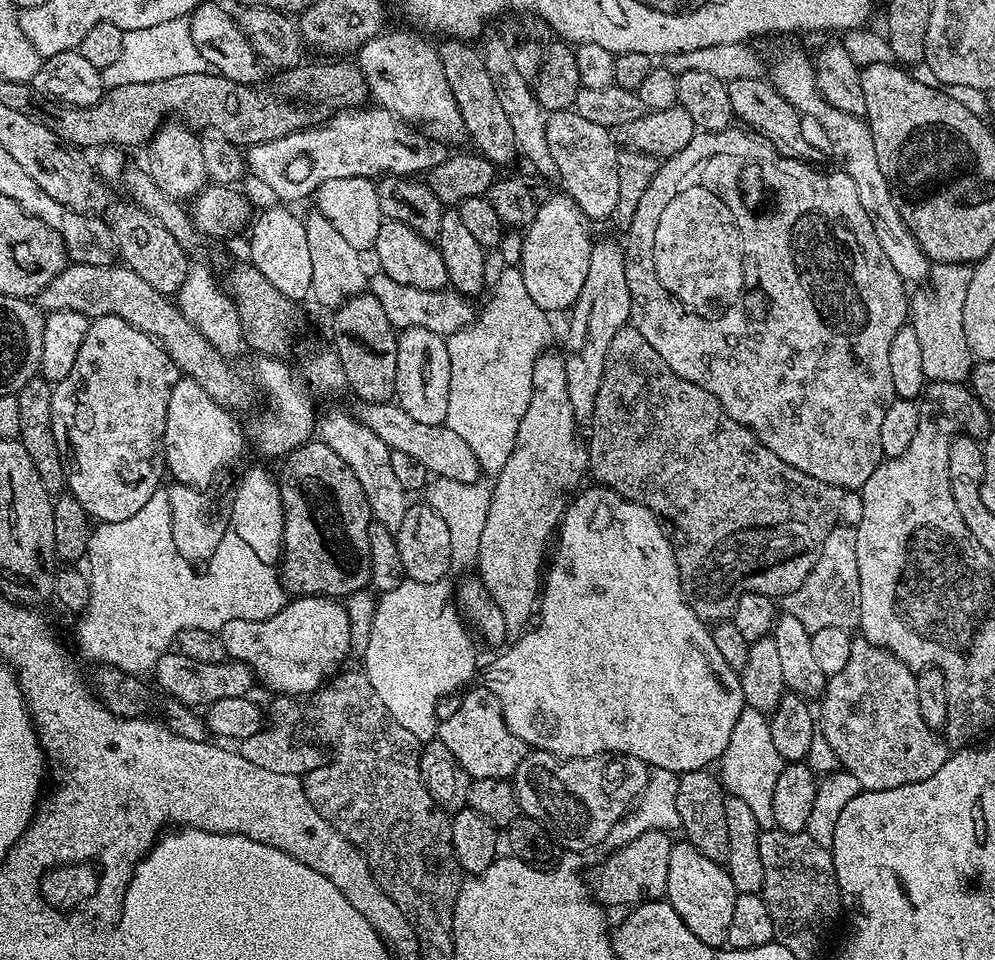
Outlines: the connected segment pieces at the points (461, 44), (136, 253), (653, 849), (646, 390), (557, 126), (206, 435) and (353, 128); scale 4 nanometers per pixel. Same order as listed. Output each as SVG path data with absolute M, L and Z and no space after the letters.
M448 38L443 41L444 45L439 45L438 51L442 70L446 70L446 82L450 84L450 90L454 94L454 102L458 102L460 117L464 123L464 132L472 135L471 147L481 156L491 161L492 164L503 166L508 164L512 159L517 159L516 148L514 144L514 133L510 126L509 119L506 118L505 111L502 110L501 103L498 102L497 95L494 94L493 83L490 82L490 75L486 70L486 63L483 62L481 49L473 46L471 43Z
M126 202L121 208L114 209L112 216L116 221L111 221L110 227L119 259L121 256L124 259L121 261L132 268L138 278L143 278L147 284L154 286L154 290L169 298L175 297L188 281L190 271L188 256L184 253L187 252L185 245L180 244L178 238L174 238L174 234L162 226L162 222L131 203Z
M653 830L634 838L634 842L609 851L608 857L596 868L590 879L590 892L601 905L645 904L647 900L661 899L667 893L666 874L670 870L670 850L674 840L664 830Z
M631 326L618 330L618 334L614 334L614 342L610 342L610 350L606 350L606 366L602 374L602 386L598 386L598 398L594 402L590 431L592 433L586 436L588 472L596 479L593 481L599 487L609 492L617 492L619 496L627 500L638 502L649 508L655 515L659 512L678 512L680 506L684 506L688 500L692 500L696 506L704 504L704 516L714 518L714 522L716 522L714 526L718 526L718 538L726 536L728 546L730 546L730 540L732 540L732 544L734 544L734 540L742 540L742 544L740 544L742 552L730 552L730 548L726 548L728 550L726 560L718 562L716 578L704 578L704 588L700 586L700 592L688 604L690 610L694 610L694 614L698 614L698 618L702 621L727 621L736 612L738 598L747 592L781 598L790 594L791 591L798 590L798 586L806 581L810 570L814 569L814 564L819 558L819 552L822 550L826 538L836 525L841 523L838 505L842 502L845 489L830 486L830 482L818 482L818 478L810 478L810 474L802 474L802 470L794 470L794 466L782 462L782 458L778 458L778 454L774 454L766 446L762 446L760 439L750 429L734 422L734 418L730 418L730 414L726 414L726 410L722 410L722 406L712 394L702 390L702 386L694 386L690 382L686 382L686 378L678 378L678 374L674 374L674 370L670 370L670 366L666 366L666 362L662 362L662 354L654 352L650 342L646 342L646 338L642 338L642 334L638 334L638 330L634 330Z
M575 110L547 113L547 145L558 168L558 184L585 213L589 221L604 220L618 206L618 145L607 128L582 118Z
M181 378L176 383L170 394L170 406L166 410L166 434L164 435L164 463L166 472L171 479L178 484L192 484L200 482L196 480L208 480L219 468L232 464L244 452L244 440L246 444L246 428L239 424L237 417L229 409L224 408L202 386L197 380Z
M360 106L355 110L338 112L331 120L325 120L322 126L313 126L277 140L251 145L246 152L247 171L251 175L253 172L280 199L277 201L292 202L288 200L304 200L307 196L309 199L322 186L322 182L330 182L330 178L376 178L388 173L411 177L426 174L450 154L449 149L444 149L447 148L445 141L436 139L435 135L400 119L390 110L379 106L368 107Z

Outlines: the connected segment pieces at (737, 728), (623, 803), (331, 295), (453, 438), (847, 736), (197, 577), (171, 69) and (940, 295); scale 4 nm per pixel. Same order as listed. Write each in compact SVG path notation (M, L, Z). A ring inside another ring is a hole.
M745 706L742 714L738 714L738 722L734 722L730 742L726 742L726 750L718 761L718 779L727 795L742 798L742 802L750 806L750 811L754 813L754 818L762 830L776 827L772 799L774 786L778 783L778 774L784 769L785 763L770 738L768 716Z
M532 750L526 758L522 758L522 766L518 766L514 787L523 815L534 818L534 822L541 824L561 849L584 852L595 844L603 845L607 841L610 830L614 830L614 826L639 801L640 795L646 790L649 771L648 765L626 754L561 760L559 756L552 756L549 752Z
M312 210L312 213L306 216L304 229L306 243L310 249L311 299L313 301L316 299L324 308L335 310L349 296L361 295L365 291L369 278L369 273L364 272L364 264L360 261L363 260L362 253L354 246L350 246L350 242L342 238L338 226L334 226L334 222L330 222L330 218L323 216L319 210Z
M396 402L361 403L359 407L358 418L361 422L374 434L378 434L378 438L382 438L382 442L386 442L386 446L392 451L410 454L410 458L422 462L425 473L467 484L475 484L481 479L482 469L474 450L470 450L470 446L466 446L466 442L444 424L426 426L422 422L414 422L414 418L410 418L410 414L406 414L406 410L402 410Z
M863 638L853 639L846 666L833 676L827 677L818 700L818 729L837 755L839 767L854 774L861 789L870 792L894 790L894 786L922 782L922 778L930 778L930 774L935 774L948 760L949 745L937 729L926 726L926 718L922 718L918 710L916 677L917 673L907 668L894 653Z
M164 490L150 494L150 502L146 502L146 506L142 506L142 510L138 510L138 514L133 514L122 522L97 523L91 529L86 560L87 563L92 563L92 572L90 571L92 593L88 599L86 611L77 619L81 620L76 624L76 640L80 643L81 650L90 659L97 660L97 665L114 667L129 674L151 673L155 669L158 660L162 658L162 654L169 651L177 643L177 637L184 630L194 630L197 628L198 630L219 633L220 629L225 628L227 624L235 620L269 619L272 615L282 611L290 600L289 593L285 592L284 585L280 582L279 571L273 565L262 562L262 558L258 558L258 554L254 554L254 550L250 550L248 543L242 538L238 538L238 534L231 530L224 535L222 542L218 542L218 550L214 550L214 554L206 562L205 568L208 569L205 572L195 572L192 569L195 567L186 558L182 558L182 554L178 554L178 546L174 546L174 530L172 529L172 519L170 518L168 493Z
M187 19L162 22L162 26L150 26L150 30L130 30L122 38L122 54L110 66L102 70L105 89L130 86L130 82L158 82L166 78L178 78L178 74L202 74L209 71L206 58L198 54L194 38L190 38Z
M934 262L929 267L929 290L920 290L911 295L910 327L921 346L922 370L927 381L965 383L971 375L976 357L966 342L962 313L965 309L967 287L973 277L972 269L969 264Z

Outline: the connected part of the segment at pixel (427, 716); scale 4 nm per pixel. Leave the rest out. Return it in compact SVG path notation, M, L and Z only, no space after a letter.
M405 582L394 586L394 590L379 593L376 601L373 626L370 627L369 641L362 653L362 659L364 659L362 670L366 674L366 678L370 678L370 686L374 686L374 694L378 694L378 698L382 698L382 706L386 706L386 710L390 713L393 720L398 722L398 726L407 726L410 730L410 734L414 734L414 738L421 742L427 742L437 735L438 715L436 716L436 707L439 706L440 699L442 699L443 696L450 695L451 692L457 691L456 693L459 693L465 686L473 683L472 675L476 672L476 648L472 645L472 640L468 637L468 632L464 629L464 626L466 627L465 621L462 619L457 601L454 599L454 588L453 586L451 588L448 582L438 584L413 584L411 582Z

